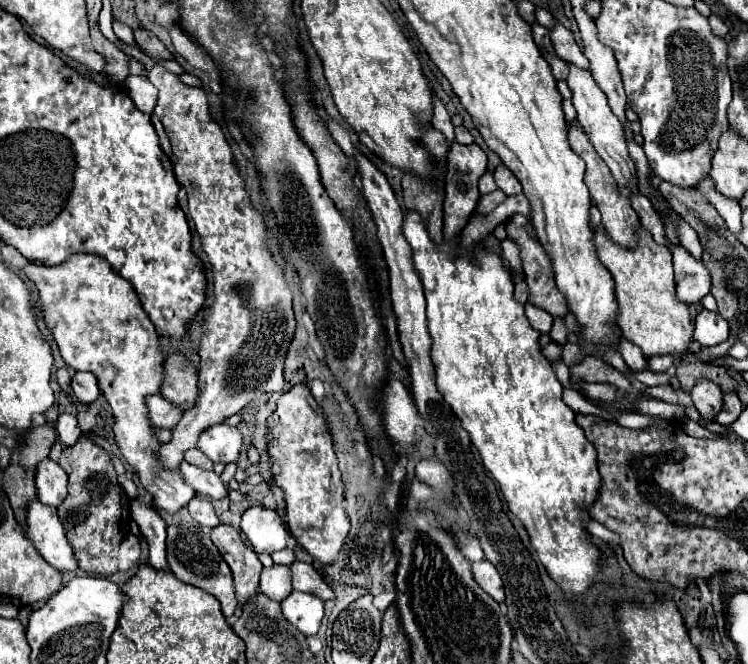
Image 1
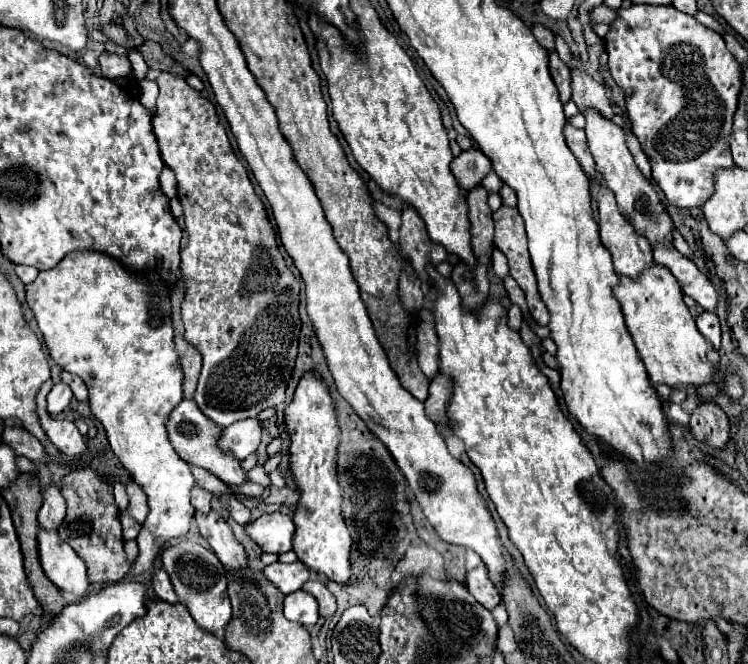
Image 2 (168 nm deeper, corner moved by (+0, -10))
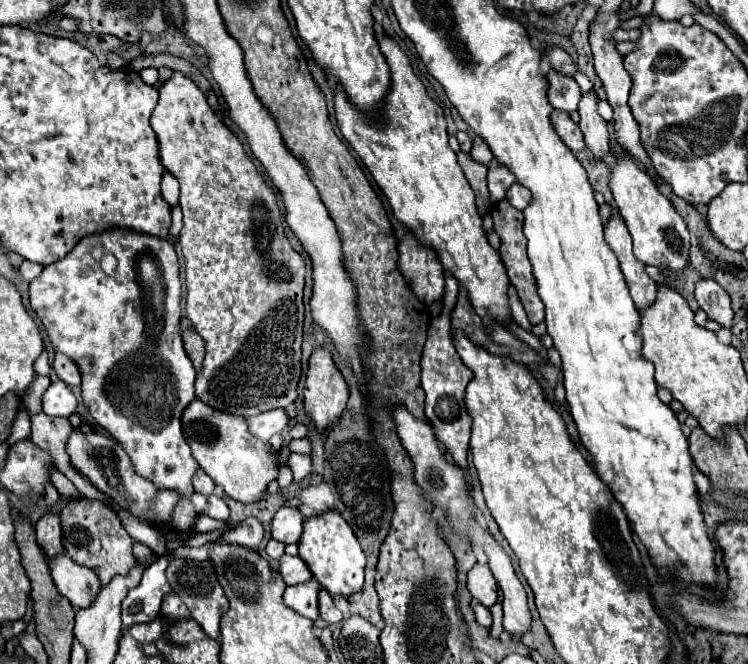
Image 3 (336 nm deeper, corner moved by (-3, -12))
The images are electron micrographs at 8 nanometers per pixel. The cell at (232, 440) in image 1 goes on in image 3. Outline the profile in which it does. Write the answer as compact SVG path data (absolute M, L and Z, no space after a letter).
M276 408L276 410L270 410L270 412L262 412L260 416L248 418L248 424L250 424L250 432L254 436L258 436L262 440L270 440L274 434L288 428L290 418L288 418L284 408Z

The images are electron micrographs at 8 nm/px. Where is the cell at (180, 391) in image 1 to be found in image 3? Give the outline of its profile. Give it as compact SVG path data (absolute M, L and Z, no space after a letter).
M186 316L182 318L182 340L184 340L188 358L192 360L194 368L200 372L202 360L204 360L204 340L198 336L198 332L194 330L194 326L190 324L190 320Z

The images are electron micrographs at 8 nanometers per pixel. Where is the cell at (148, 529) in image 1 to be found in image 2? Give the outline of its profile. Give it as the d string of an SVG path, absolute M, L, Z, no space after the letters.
M159 568L159 570L153 572L151 586L153 586L157 598L161 598L165 602L177 602L177 594L175 594L175 590L173 590L173 586L169 582L169 576L167 576L167 572L163 568Z

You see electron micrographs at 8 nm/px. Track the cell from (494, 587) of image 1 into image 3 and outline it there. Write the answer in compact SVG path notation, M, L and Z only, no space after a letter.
M476 564L468 572L468 590L472 598L476 598L480 604L488 608L498 600L498 584L490 568L486 568L486 564Z

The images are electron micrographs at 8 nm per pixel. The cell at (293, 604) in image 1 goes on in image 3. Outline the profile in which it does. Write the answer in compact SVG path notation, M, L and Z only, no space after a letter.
M308 580L306 584L288 586L284 592L284 602L288 608L294 608L298 614L316 620L318 618L318 592L320 584L318 580Z

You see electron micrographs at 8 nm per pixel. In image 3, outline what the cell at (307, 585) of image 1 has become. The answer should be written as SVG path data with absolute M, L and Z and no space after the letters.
M324 588L320 590L320 618L326 620L328 624L336 624L342 620L342 612L334 606L332 596Z

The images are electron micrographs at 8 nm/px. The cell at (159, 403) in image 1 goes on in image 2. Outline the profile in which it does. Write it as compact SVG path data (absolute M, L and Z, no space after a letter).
M183 400L179 406L175 406L175 410L171 412L171 418L167 420L167 432L169 432L169 442L173 444L175 452L185 462L191 462L195 466L207 468L209 472L213 472L215 476L219 476L225 484L239 486L239 484L247 482L247 474L241 470L239 462L235 458L231 458L231 454L223 452L217 446L217 438L221 434L221 428L215 426L211 420L207 420L201 414L201 410L195 406L193 400Z

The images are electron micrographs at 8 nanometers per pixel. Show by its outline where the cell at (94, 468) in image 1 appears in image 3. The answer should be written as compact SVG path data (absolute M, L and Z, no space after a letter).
M88 498L70 500L60 512L60 524L62 524L62 542L66 554L76 564L94 570L102 584L108 584L116 574L126 576L130 568L136 564L136 558L132 554L134 540L122 528L116 512L106 508L102 502Z

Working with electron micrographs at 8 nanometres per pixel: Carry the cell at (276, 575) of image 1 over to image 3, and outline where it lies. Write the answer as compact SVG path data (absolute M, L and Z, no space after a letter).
M288 554L280 558L280 574L288 586L308 582L312 578L312 572L306 566L306 562L300 560L300 556L288 556Z

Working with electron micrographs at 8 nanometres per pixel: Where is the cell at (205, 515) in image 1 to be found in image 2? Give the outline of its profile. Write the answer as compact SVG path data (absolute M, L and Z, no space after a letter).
M195 486L191 490L191 506L195 508L195 512L203 512L207 514L207 510L211 510L211 494L199 486Z

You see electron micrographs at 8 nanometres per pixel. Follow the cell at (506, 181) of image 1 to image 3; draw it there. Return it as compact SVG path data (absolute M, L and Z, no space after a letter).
M512 184L512 188L510 188L508 194L506 194L506 200L508 200L514 208L524 210L524 208L530 204L530 200L532 200L532 192L530 192L528 188L524 188L522 184Z

